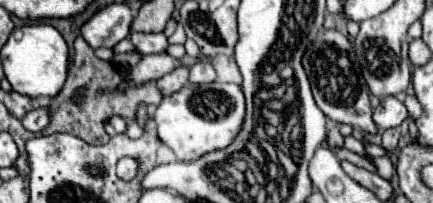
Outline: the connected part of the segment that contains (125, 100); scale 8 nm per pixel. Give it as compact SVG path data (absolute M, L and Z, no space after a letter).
M77 36L75 40L75 60L69 66L69 76L63 86L63 90L51 98L51 124L41 134L53 134L53 132L67 132L73 136L79 136L91 146L101 146L109 138L105 134L105 122L111 116L123 116L125 120L131 120L137 116L139 104L145 104L149 108L157 108L159 100L163 100L161 92L157 90L155 82L149 82L145 86L129 88L125 94L117 94L115 86L123 78L123 70L119 70L113 62L103 62L95 56L93 48L83 40L83 36Z

